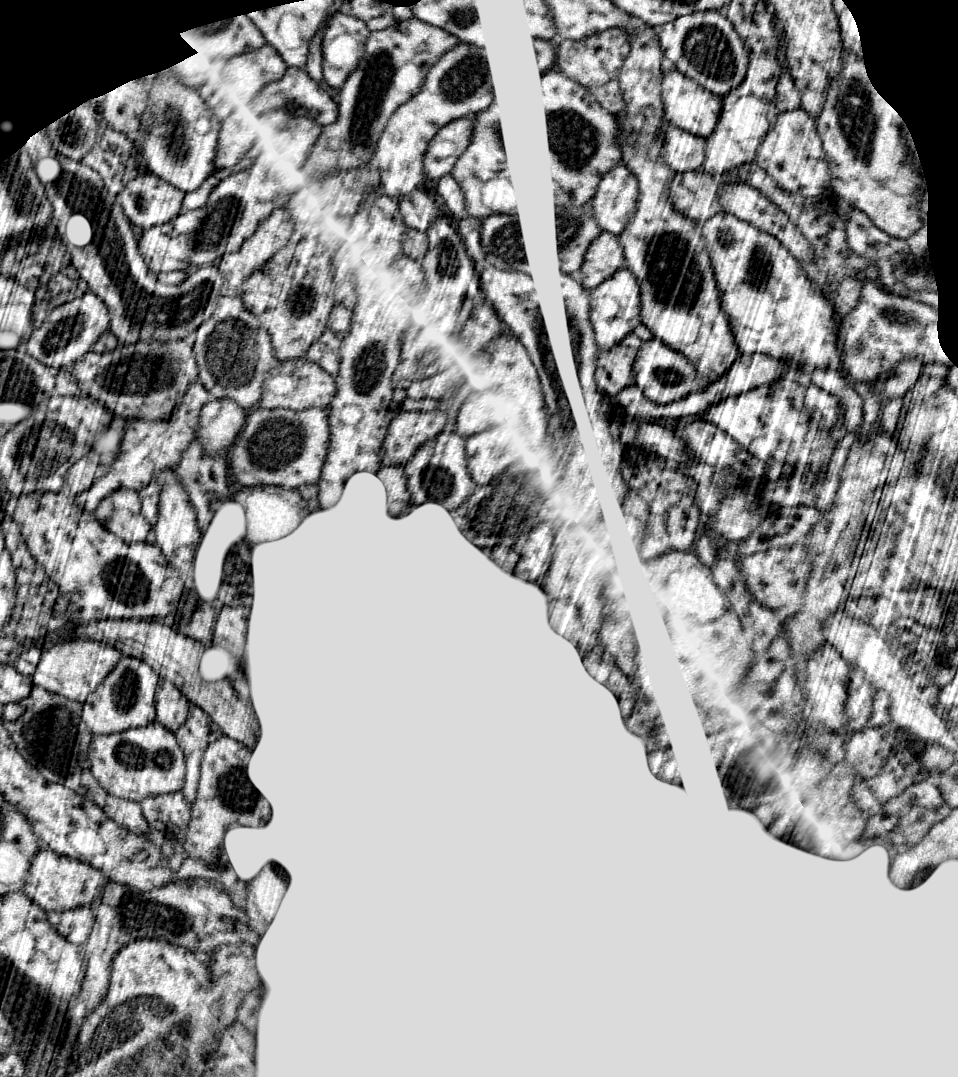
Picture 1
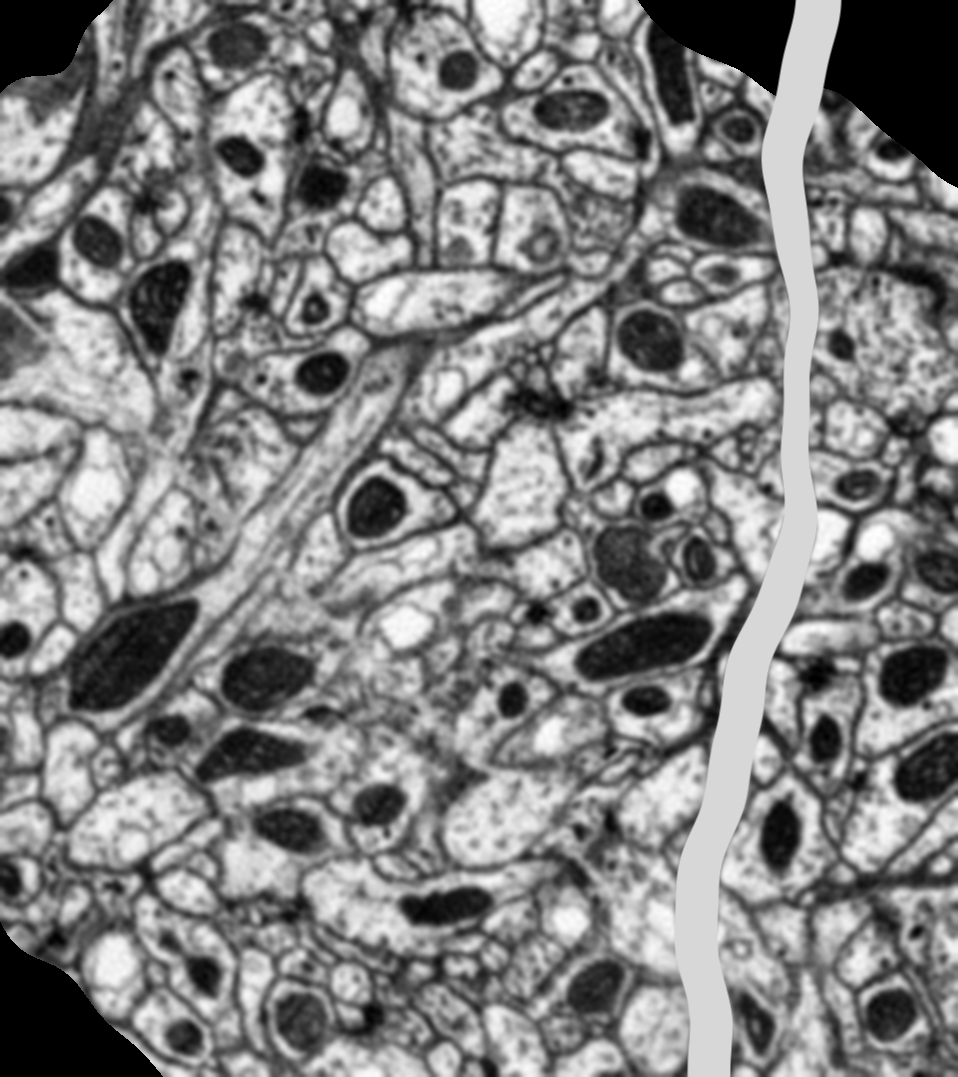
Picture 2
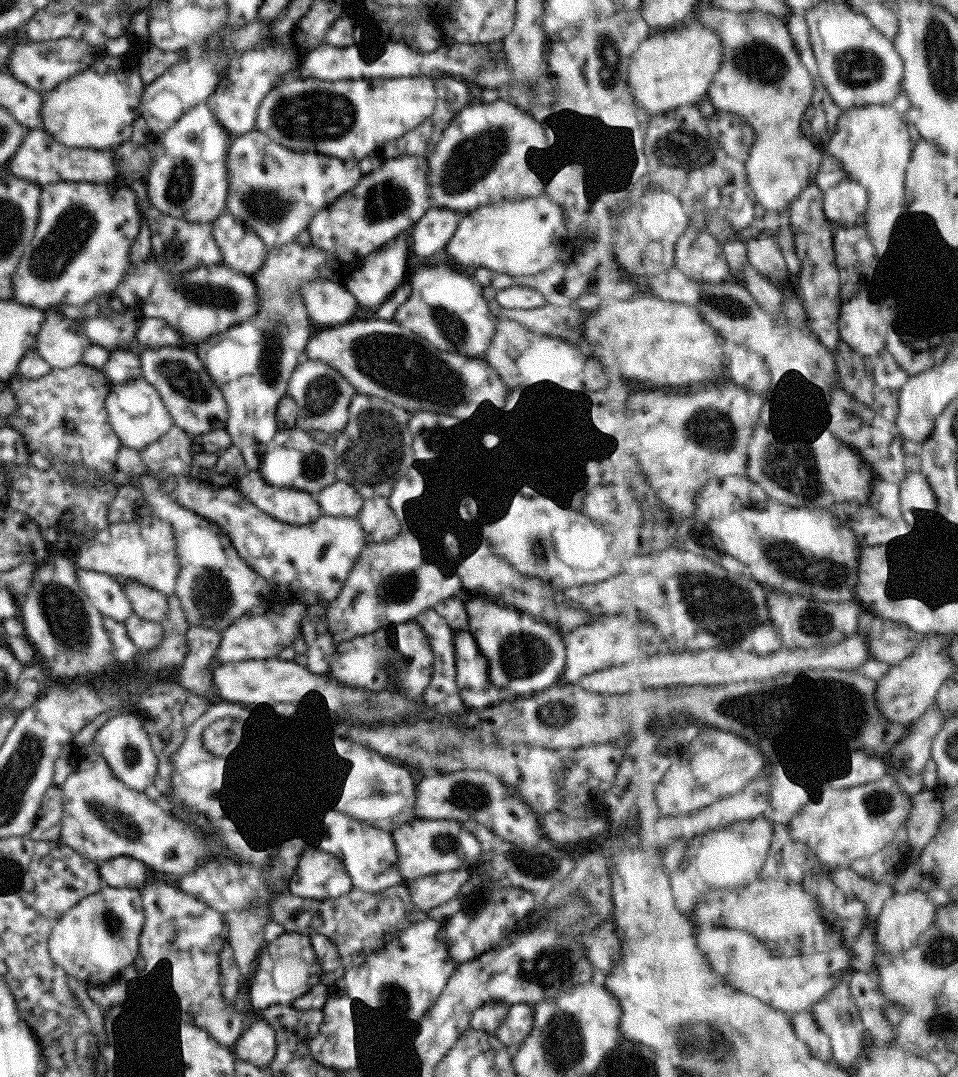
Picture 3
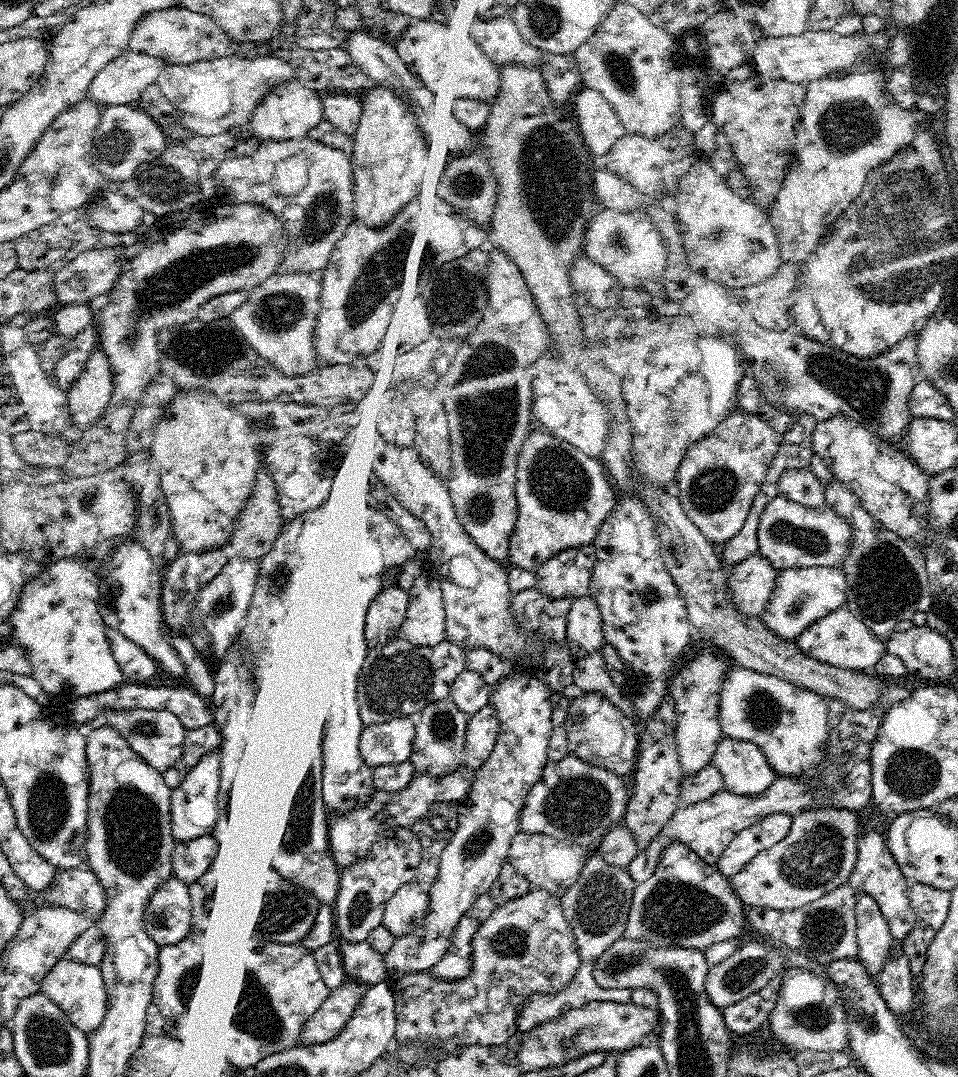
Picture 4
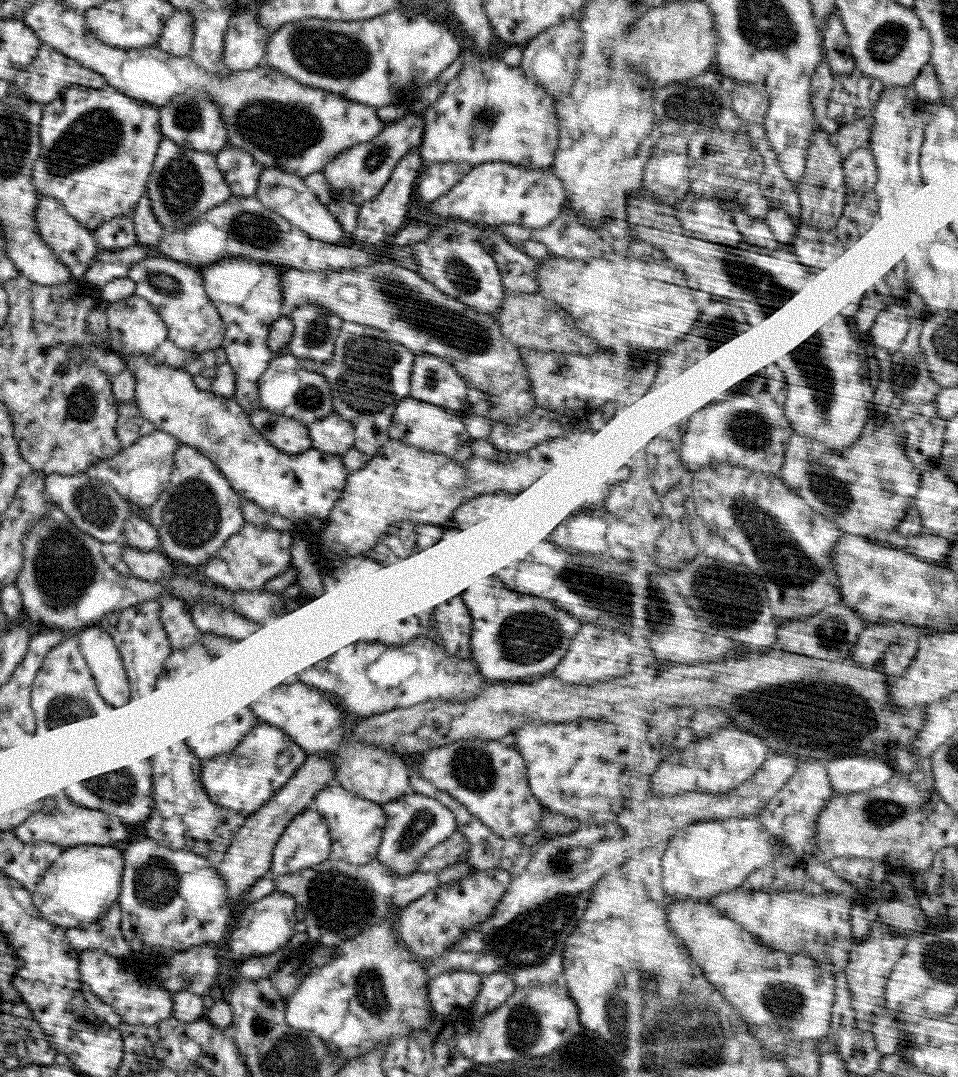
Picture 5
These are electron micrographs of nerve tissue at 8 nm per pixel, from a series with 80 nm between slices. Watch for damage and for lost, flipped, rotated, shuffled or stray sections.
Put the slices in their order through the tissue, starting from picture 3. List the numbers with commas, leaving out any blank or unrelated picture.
3, 2, 5, 4, 1

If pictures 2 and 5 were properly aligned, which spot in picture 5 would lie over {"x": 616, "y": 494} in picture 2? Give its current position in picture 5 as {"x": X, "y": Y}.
{"x": 328, "y": 433}

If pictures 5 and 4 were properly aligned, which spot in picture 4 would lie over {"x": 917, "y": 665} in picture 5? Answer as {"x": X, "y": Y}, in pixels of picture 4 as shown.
{"x": 470, "y": 96}

